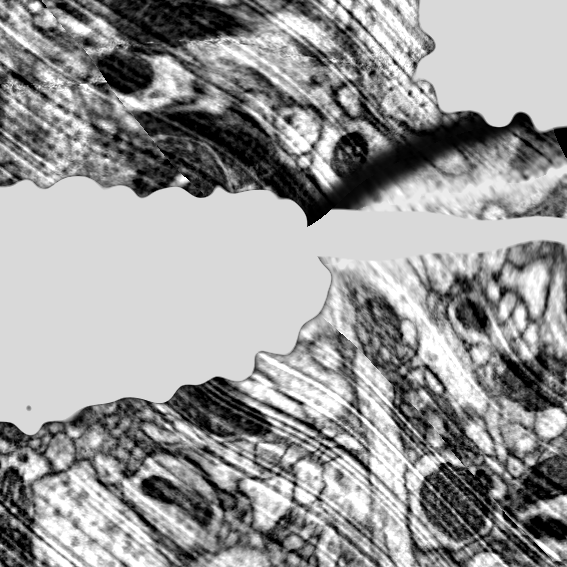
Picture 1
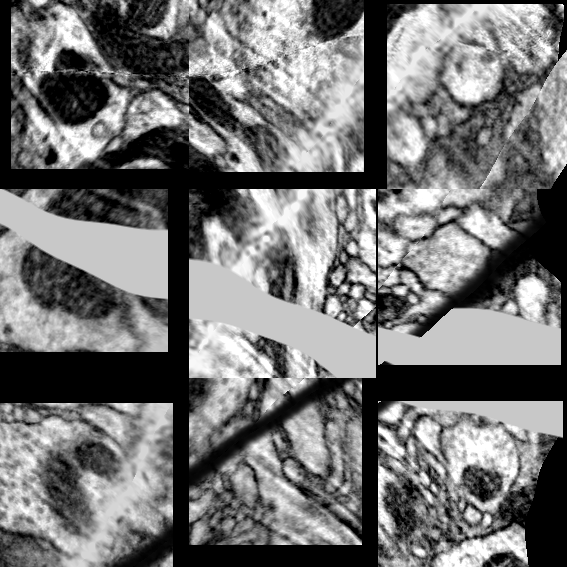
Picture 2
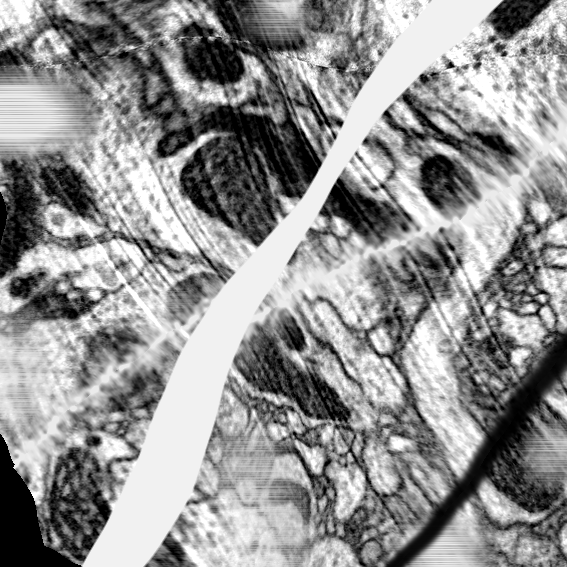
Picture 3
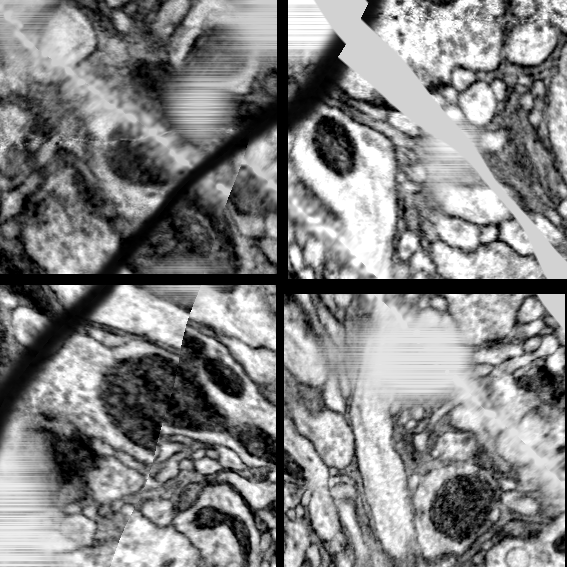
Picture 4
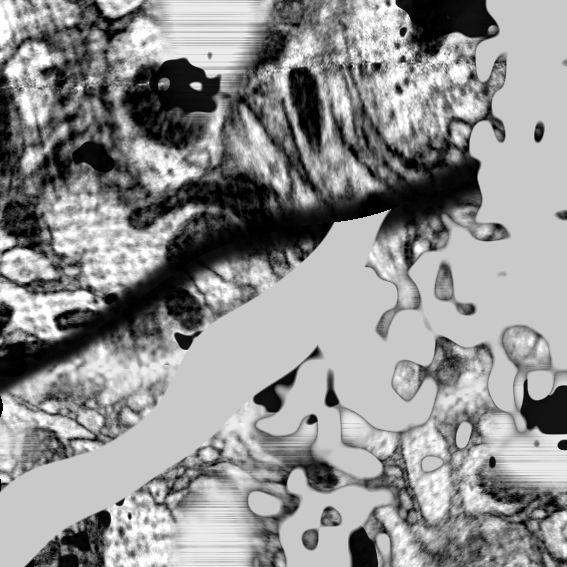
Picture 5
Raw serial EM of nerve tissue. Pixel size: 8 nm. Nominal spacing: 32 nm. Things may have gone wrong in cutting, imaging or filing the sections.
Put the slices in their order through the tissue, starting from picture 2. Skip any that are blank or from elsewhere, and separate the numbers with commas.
2, 5, 4, 3, 1

